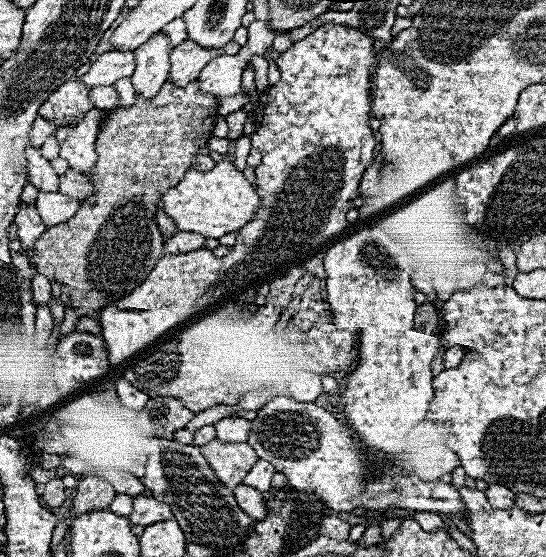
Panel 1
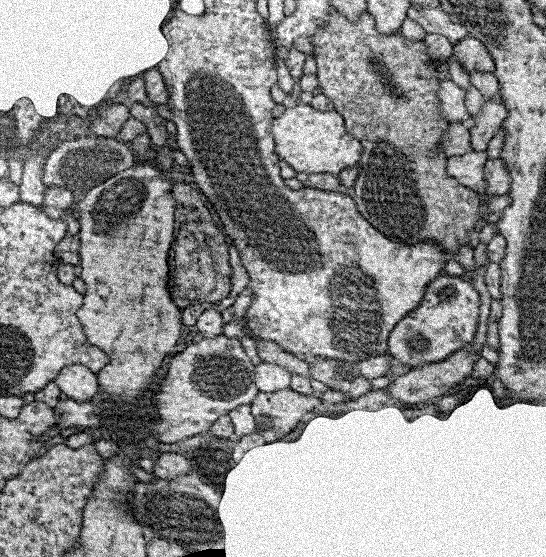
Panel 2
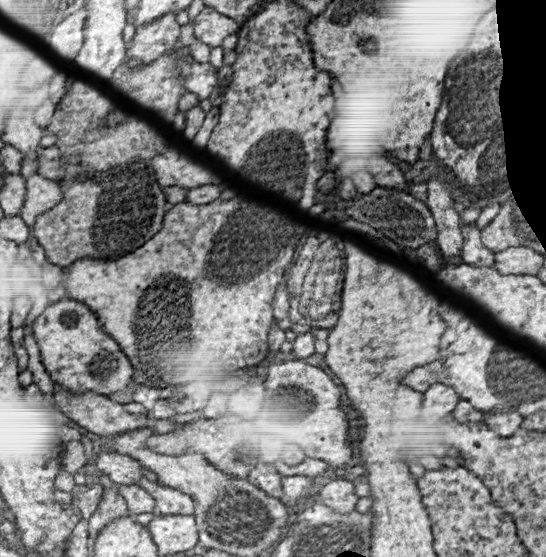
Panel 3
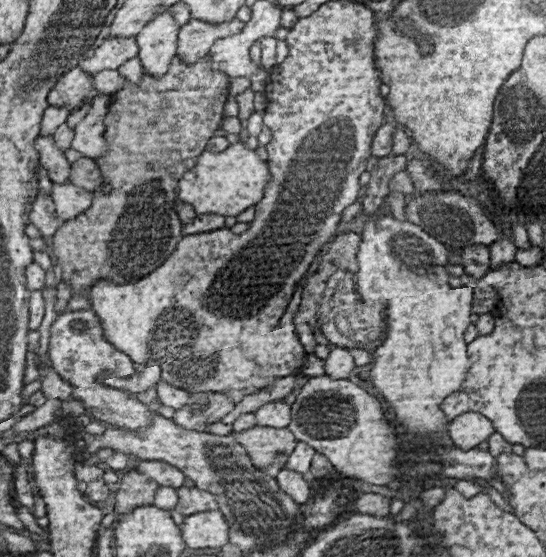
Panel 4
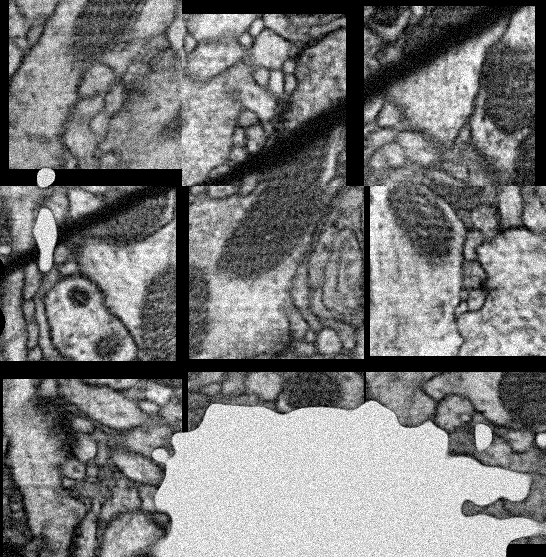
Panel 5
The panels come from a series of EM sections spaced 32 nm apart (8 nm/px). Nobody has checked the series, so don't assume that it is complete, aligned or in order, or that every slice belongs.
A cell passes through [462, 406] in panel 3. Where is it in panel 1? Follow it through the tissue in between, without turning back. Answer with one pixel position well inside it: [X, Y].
[459, 481]

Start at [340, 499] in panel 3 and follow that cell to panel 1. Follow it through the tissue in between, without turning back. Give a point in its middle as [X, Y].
[332, 527]

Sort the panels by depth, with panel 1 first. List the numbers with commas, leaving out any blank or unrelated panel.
1, 4, 2, 5, 3

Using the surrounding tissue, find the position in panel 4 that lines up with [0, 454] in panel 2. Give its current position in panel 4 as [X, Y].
[541, 506]

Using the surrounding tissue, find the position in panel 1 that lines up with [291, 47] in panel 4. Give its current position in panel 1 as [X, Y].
[284, 70]

